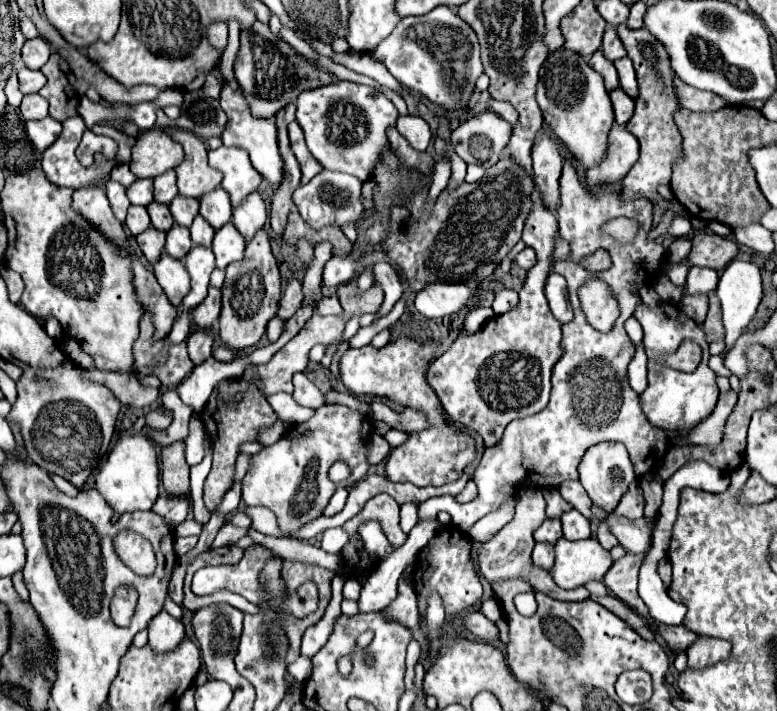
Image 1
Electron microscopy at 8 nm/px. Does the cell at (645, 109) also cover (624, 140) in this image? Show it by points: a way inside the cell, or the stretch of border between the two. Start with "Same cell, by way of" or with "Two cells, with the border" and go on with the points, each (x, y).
Two cells, with the border (622, 181), (639, 158), (638, 139), (626, 128), (626, 125)

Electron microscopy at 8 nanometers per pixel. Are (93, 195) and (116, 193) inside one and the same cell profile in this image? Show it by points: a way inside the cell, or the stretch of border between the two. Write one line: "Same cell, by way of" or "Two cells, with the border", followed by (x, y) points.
Two cells, with the border (106, 180), (105, 189), (110, 206), (116, 218), (123, 223)

